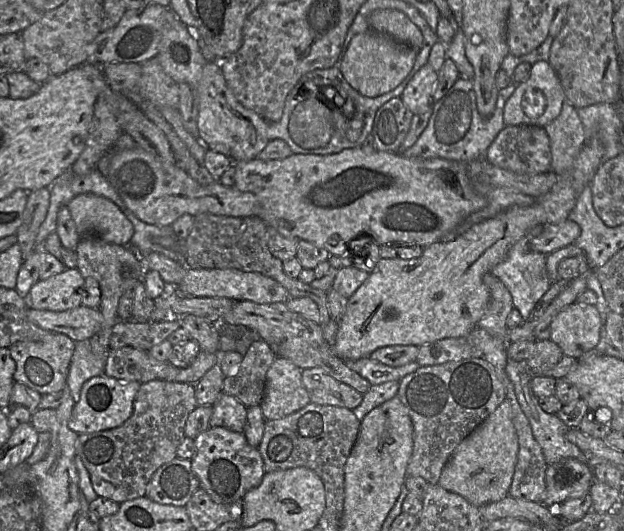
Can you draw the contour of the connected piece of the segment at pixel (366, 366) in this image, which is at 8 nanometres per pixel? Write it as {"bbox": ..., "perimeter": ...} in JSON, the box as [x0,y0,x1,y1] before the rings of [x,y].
{"bbox":[345,357,420,385],"perimeter":[[[370,357],[345,361],[349,368],[367,379],[371,385],[378,385],[388,381],[400,381],[404,376],[420,368],[416,362],[391,367]]]}

